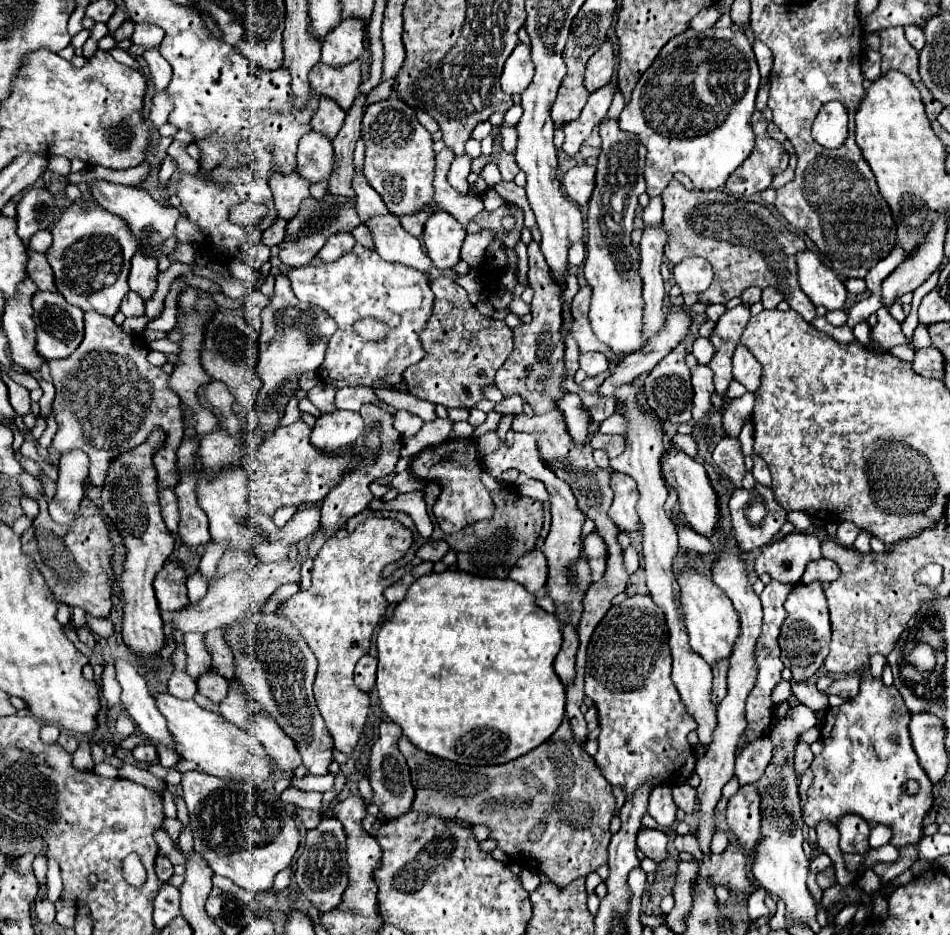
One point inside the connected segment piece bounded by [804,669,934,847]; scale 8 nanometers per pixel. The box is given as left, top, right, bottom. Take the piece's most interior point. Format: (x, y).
(868, 756)

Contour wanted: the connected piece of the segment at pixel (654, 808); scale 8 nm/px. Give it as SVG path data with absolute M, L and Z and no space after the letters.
M658 785L650 795L648 813L656 819L660 827L672 827L676 821L676 805L672 801L672 793L668 785Z

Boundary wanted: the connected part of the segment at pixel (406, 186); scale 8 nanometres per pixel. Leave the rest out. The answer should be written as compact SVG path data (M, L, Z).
M398 97L376 101L362 119L362 137L366 143L364 177L380 193L388 211L396 217L412 215L432 203L434 187L434 149L430 133L418 123L416 113Z

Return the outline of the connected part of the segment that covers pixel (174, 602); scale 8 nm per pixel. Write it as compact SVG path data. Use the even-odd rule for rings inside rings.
M174 561L162 567L162 571L154 579L154 591L158 599L160 611L180 611L188 607L186 593L186 571Z

